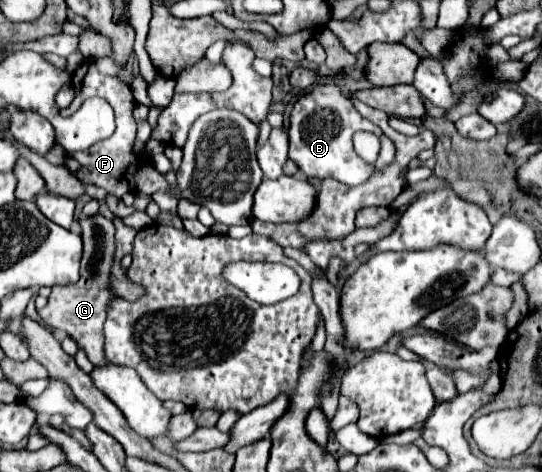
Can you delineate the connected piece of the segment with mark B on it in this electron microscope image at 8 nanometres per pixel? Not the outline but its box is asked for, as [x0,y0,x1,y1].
[288,83,394,185]

